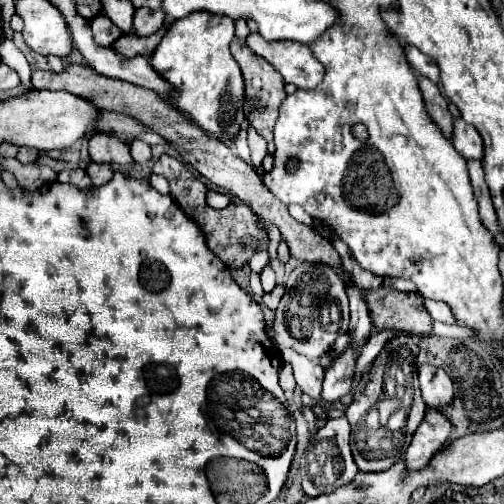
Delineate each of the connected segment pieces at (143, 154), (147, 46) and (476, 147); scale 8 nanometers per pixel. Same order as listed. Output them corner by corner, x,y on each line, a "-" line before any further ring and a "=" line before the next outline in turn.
133,139
131,143
129,143
129,149
131,149
131,157
133,157
133,161
137,163
145,163
149,157
151,157
151,147
145,143
145,141
141,141
141,139
=
159,31
155,37
139,37
135,33
129,33
129,35
123,35
119,37
111,49
115,49
117,53
125,55
125,57
137,57
137,55
151,55
153,53
153,45
155,41
159,41
163,37
165,31
=
455,119
453,127
453,147
465,159
483,159
483,139
473,125
467,125
463,119

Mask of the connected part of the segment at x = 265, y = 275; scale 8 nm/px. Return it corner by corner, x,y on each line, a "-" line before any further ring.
270,263
264,268
260,274
261,284
264,292
270,292
276,286
276,277
273,272

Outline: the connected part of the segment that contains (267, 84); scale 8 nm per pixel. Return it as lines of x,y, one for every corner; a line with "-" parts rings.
235,39
231,43
231,53
233,53
235,61
239,63
241,73
245,77
245,117
247,117
247,123
261,137
265,137
267,141
271,141
273,139
273,125
275,125
277,115
279,115
279,107
281,107
283,99
287,97
283,77
265,59
261,59
259,55
255,55
245,43
239,43
239,39

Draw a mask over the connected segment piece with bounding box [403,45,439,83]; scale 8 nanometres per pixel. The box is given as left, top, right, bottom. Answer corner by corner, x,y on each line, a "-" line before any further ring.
403,45
403,51
405,51
405,57
407,57
407,63
411,65
413,71
425,75
427,79
431,79
433,83
439,83
439,67
437,63
427,57
425,53
421,53
419,49
415,49
413,45

